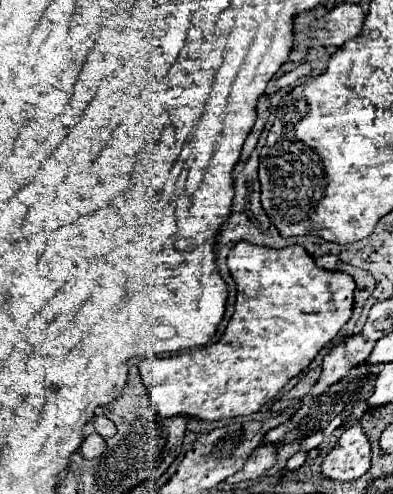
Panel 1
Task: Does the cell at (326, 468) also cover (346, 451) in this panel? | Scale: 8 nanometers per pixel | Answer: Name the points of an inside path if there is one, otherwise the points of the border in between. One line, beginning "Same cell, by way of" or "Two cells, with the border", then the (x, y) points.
Same cell, by way of (332, 455)

